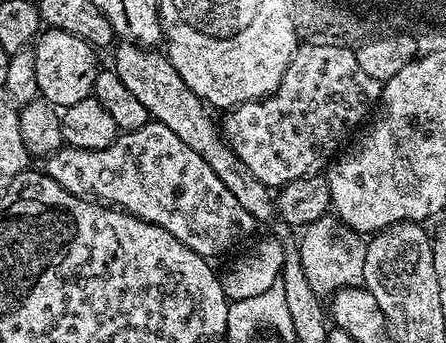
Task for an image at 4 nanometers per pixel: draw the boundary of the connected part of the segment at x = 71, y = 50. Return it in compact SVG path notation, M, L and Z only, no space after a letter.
M46 28L32 46L35 57L34 81L38 94L55 107L66 109L79 99L87 99L93 91L93 84L99 72L98 50L77 35L62 29Z

